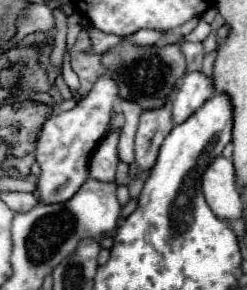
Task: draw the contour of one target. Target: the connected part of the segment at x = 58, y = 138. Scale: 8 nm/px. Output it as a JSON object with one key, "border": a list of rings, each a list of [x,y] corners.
{"border":[[[100,77],[92,91],[74,109],[52,115],[44,123],[36,145],[36,161],[40,165],[36,193],[40,195],[40,203],[64,203],[72,199],[74,193],[88,181],[88,159],[108,131],[108,121],[112,117],[116,99],[116,81],[110,77]]]}

